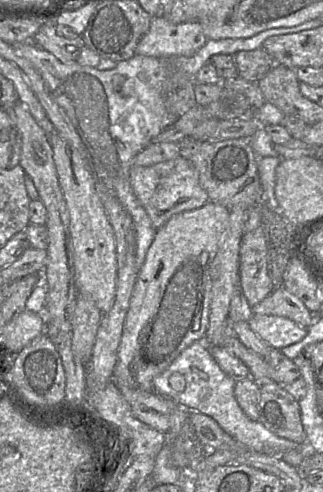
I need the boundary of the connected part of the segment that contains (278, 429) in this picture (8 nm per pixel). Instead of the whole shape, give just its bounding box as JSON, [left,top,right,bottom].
[258,382,307,443]

